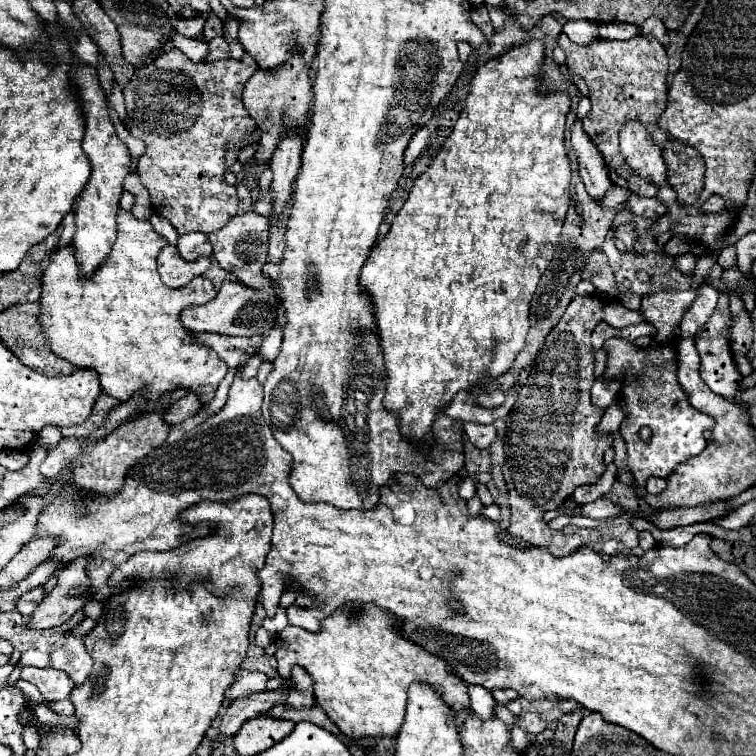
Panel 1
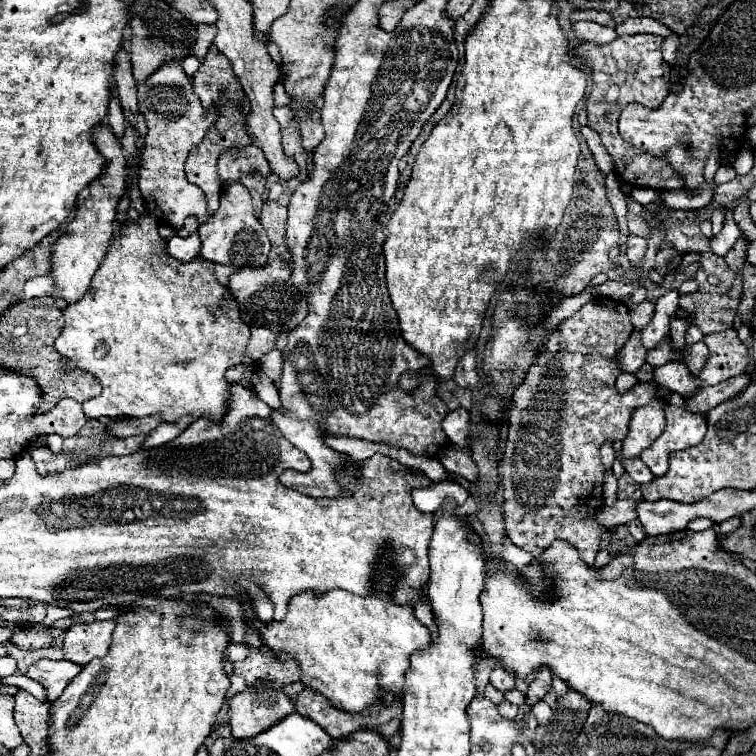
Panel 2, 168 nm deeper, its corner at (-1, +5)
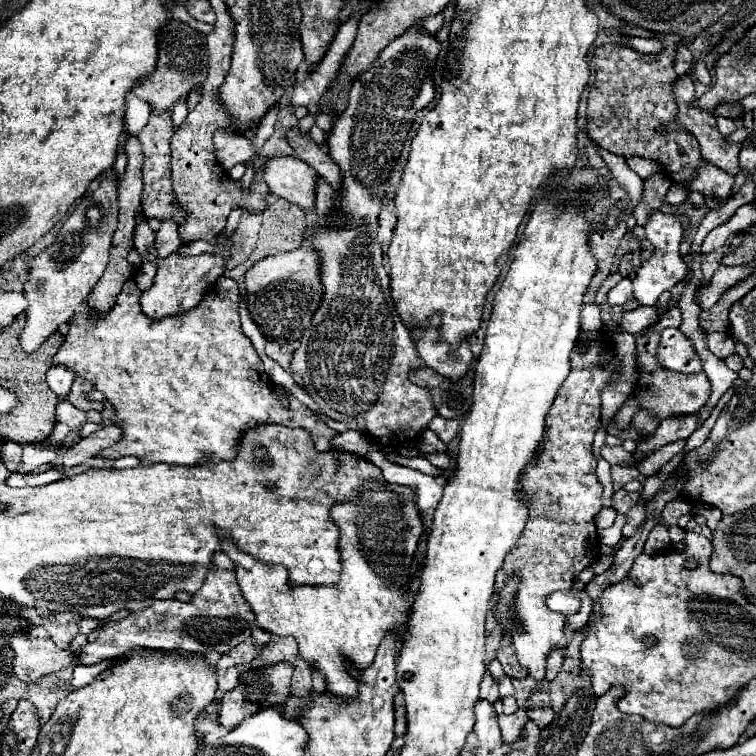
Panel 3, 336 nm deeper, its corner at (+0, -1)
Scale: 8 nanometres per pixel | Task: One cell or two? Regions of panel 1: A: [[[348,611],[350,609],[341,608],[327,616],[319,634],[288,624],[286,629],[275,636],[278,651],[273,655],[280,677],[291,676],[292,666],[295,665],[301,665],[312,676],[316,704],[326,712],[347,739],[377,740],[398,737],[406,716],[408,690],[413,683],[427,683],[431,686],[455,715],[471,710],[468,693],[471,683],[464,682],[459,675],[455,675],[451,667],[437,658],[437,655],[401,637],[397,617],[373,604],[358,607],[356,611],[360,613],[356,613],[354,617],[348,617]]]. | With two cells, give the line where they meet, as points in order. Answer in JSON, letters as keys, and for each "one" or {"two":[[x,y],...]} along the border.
{"A":"one"}

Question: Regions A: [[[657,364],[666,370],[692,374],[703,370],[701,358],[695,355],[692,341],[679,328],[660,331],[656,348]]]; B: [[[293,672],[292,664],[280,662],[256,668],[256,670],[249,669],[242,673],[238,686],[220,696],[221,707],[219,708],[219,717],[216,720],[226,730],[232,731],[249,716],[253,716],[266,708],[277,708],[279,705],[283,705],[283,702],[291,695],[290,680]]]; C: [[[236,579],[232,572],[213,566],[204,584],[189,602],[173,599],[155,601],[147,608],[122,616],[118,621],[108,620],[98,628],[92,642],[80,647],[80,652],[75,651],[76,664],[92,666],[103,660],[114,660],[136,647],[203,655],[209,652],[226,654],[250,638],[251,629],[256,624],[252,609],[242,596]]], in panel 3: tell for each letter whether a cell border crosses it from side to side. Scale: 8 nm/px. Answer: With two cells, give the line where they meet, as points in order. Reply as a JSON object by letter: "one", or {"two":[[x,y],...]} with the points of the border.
{"A":"one","B":"one","C":"one"}

